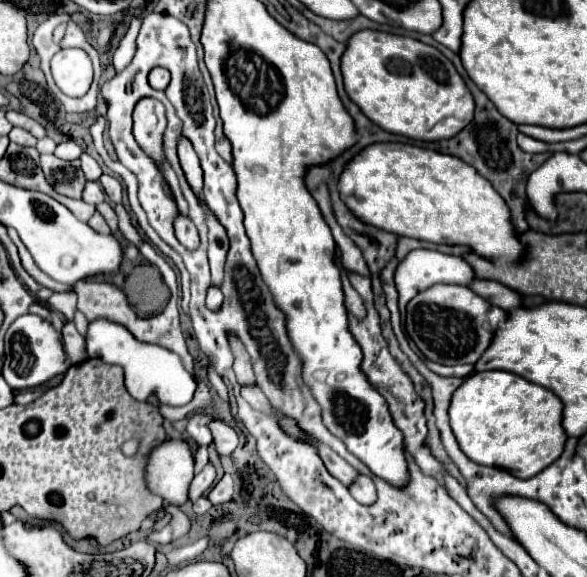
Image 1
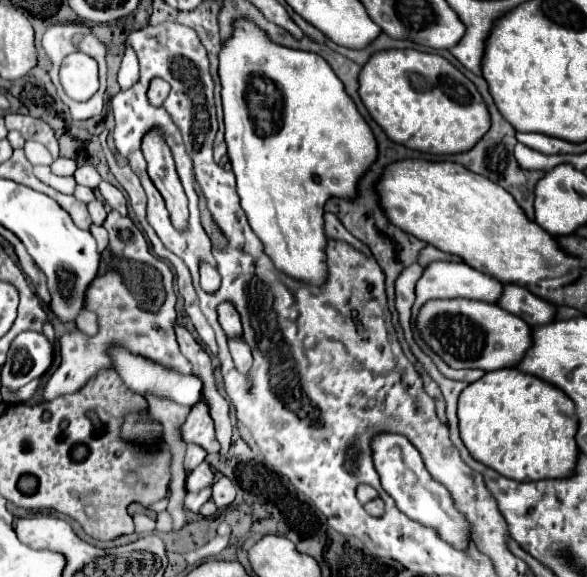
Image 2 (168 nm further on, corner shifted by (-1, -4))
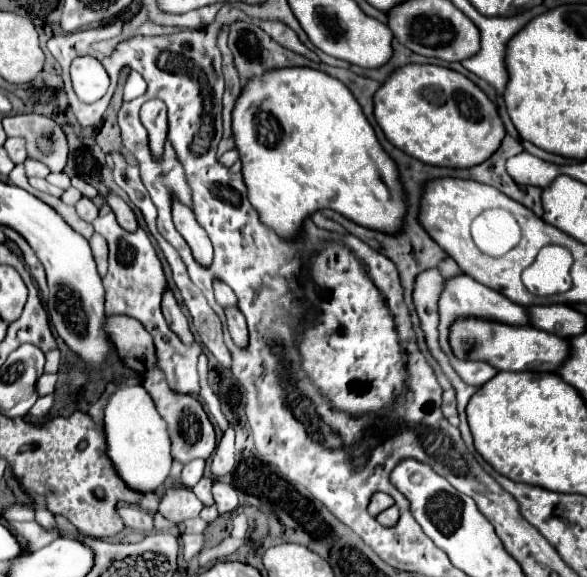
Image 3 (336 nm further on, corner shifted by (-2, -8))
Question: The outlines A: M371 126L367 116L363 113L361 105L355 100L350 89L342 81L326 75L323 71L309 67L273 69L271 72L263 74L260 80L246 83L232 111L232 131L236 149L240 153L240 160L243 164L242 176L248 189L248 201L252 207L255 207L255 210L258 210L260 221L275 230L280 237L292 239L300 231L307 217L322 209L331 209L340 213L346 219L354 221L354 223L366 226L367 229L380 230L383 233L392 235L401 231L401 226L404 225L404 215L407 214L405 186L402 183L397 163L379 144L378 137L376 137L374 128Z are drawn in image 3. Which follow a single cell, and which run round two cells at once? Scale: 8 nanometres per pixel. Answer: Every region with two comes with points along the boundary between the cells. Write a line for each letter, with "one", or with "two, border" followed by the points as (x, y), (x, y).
A: one

